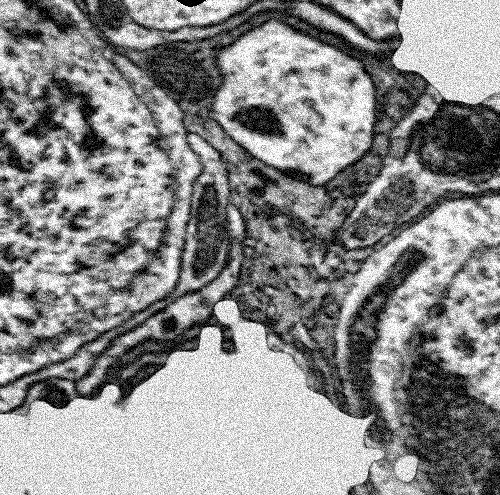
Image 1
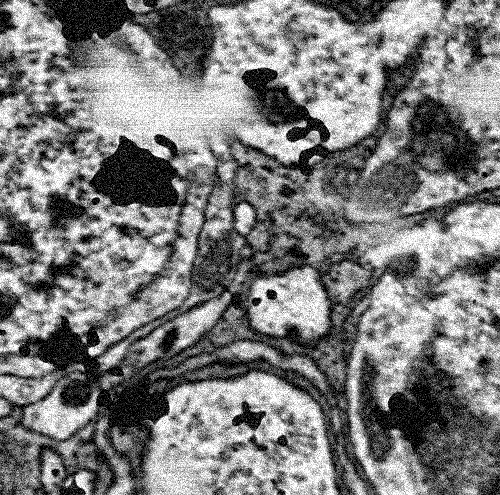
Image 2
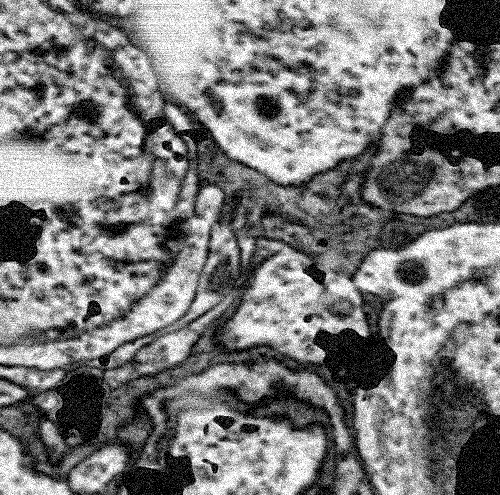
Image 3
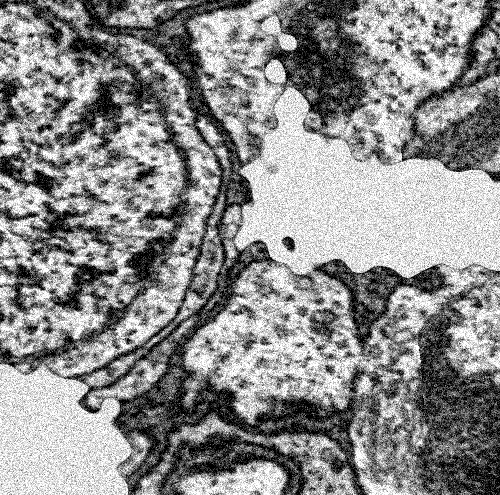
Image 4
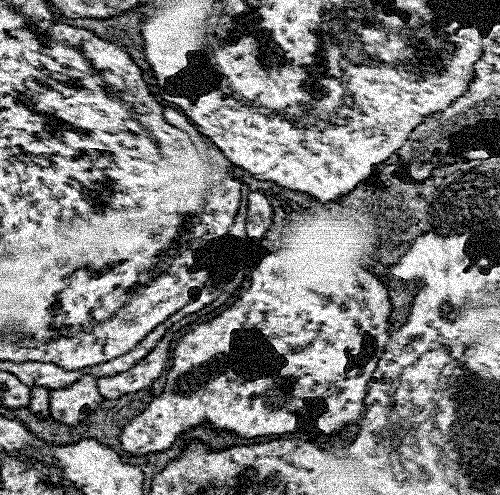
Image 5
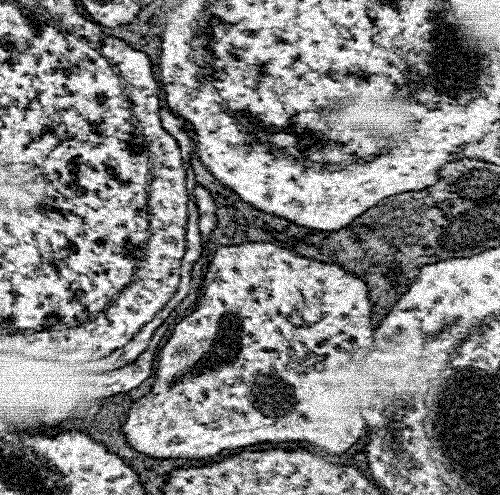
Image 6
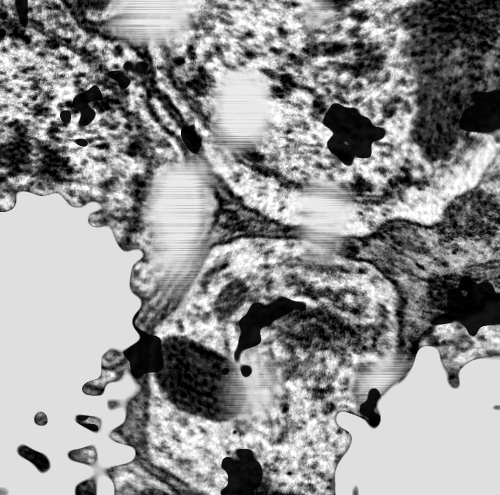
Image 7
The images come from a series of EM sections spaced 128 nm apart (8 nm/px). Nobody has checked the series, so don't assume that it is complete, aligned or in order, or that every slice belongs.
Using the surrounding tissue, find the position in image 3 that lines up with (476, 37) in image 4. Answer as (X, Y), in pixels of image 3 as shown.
(469, 56)

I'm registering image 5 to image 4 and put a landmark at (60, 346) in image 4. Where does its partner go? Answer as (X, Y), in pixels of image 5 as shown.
(68, 337)

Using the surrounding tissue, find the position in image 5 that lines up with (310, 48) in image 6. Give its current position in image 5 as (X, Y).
(268, 37)

